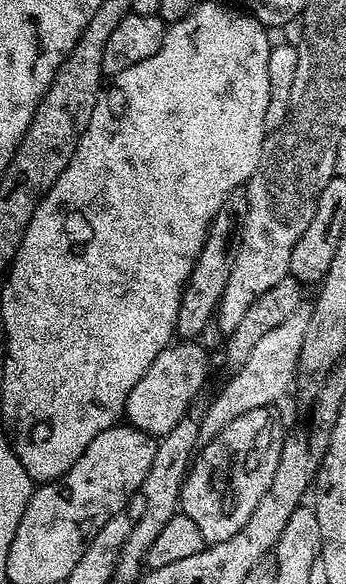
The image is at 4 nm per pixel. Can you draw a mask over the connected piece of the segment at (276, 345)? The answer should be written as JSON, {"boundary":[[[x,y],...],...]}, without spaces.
{"boundary":[[[302,303],[296,310],[296,314],[291,314],[280,326],[275,326],[268,334],[264,334],[264,338],[260,338],[260,342],[252,350],[252,354],[248,354],[248,360],[243,366],[238,368],[233,374],[232,380],[228,381],[212,401],[203,416],[200,416],[198,423],[197,449],[202,449],[210,442],[214,441],[224,429],[227,428],[236,418],[240,418],[242,414],[246,414],[252,406],[250,400],[250,372],[266,372],[266,400],[265,403],[270,406],[277,405],[277,400],[285,394],[286,391],[291,391],[292,385],[296,380],[298,370],[298,359],[300,358],[300,350],[304,346],[304,333],[308,330],[308,318],[310,317],[310,304]]]}

